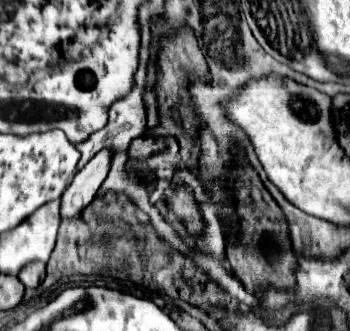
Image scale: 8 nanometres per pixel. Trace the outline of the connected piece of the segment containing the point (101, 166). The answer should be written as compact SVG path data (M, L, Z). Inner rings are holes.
M112 148L100 150L82 170L74 174L70 186L62 194L62 208L60 208L62 216L76 216L84 210L84 206L88 206L94 200L98 188L108 176L110 162L114 156L112 152L114 152Z

